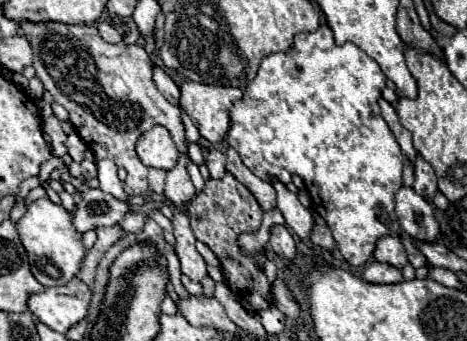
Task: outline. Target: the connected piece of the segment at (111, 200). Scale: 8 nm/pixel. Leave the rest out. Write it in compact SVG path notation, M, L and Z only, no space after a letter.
M92 188L80 198L76 198L76 210L70 212L72 224L78 232L98 230L106 226L120 224L128 214L134 214L136 208L130 202L124 202L112 194Z

